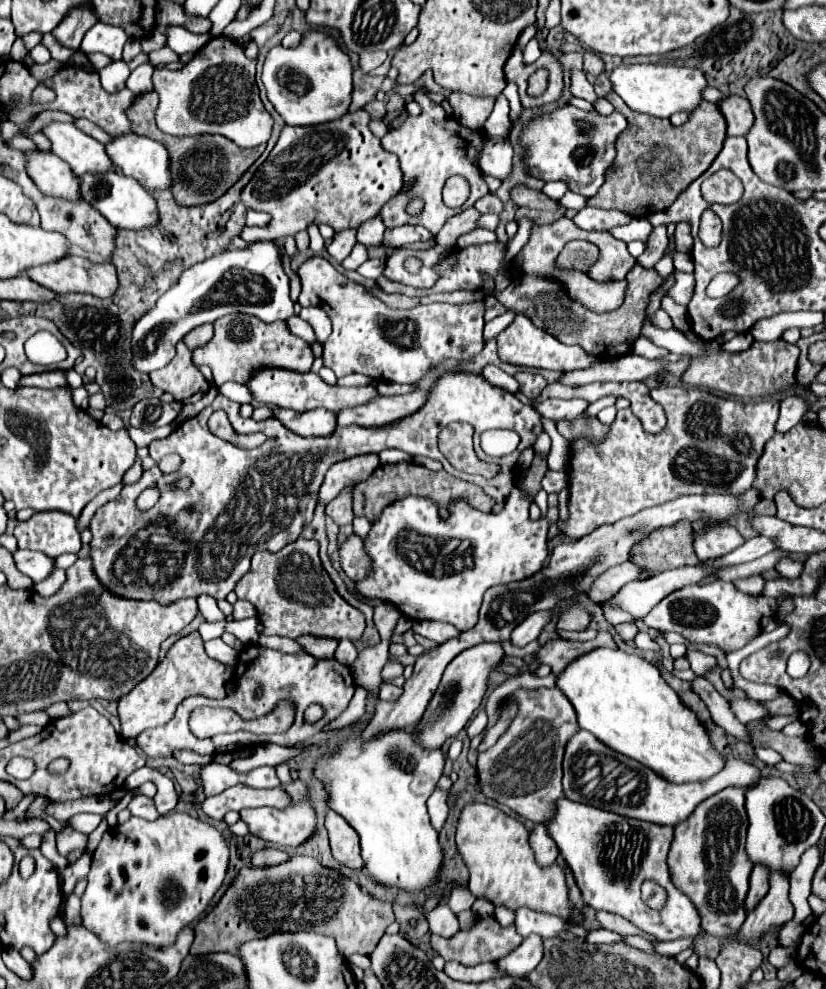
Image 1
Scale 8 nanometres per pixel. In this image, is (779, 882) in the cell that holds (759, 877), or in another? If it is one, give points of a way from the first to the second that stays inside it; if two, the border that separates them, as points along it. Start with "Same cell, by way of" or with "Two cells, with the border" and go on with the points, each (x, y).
Two cells, with the border (747, 911), (754, 910), (760, 903), (760, 900), (768, 893), (770, 871)

